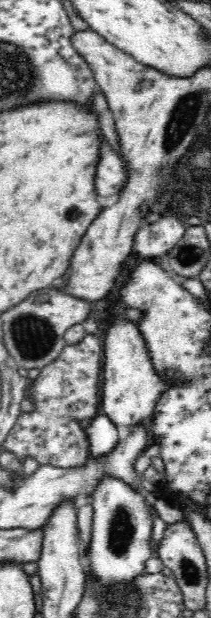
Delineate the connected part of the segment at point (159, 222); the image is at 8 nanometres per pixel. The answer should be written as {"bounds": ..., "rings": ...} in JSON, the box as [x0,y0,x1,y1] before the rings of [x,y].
{"bounds":[135,213,186,261],"rings":[[[171,213],[142,225],[135,235],[135,251],[139,251],[143,257],[157,257],[155,260],[159,261],[159,256],[167,255],[183,239],[186,229],[180,218]]]}

